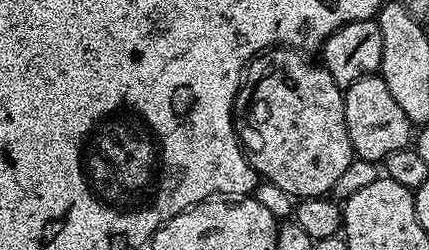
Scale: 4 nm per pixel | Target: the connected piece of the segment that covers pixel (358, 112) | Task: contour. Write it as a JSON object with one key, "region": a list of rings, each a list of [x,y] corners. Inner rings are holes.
{"region":[[[376,74],[353,82],[343,93],[345,106],[345,126],[349,130],[351,151],[363,160],[382,162],[393,150],[408,147],[413,140],[413,125],[405,118],[405,110],[397,106],[389,86],[385,86],[383,77]]]}

